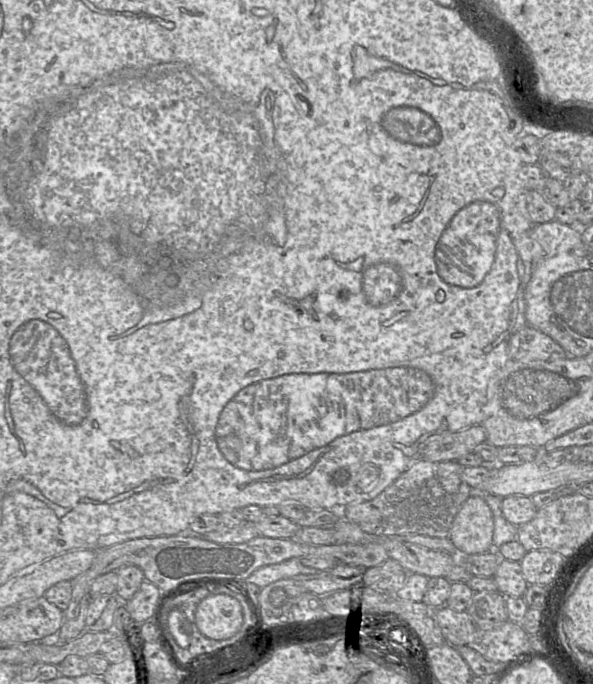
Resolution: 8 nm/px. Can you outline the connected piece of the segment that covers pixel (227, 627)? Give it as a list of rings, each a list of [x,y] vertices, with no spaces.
[[[213,594],[197,606],[195,622],[205,637],[222,641],[240,631],[244,616],[244,608],[238,599],[224,594]]]

